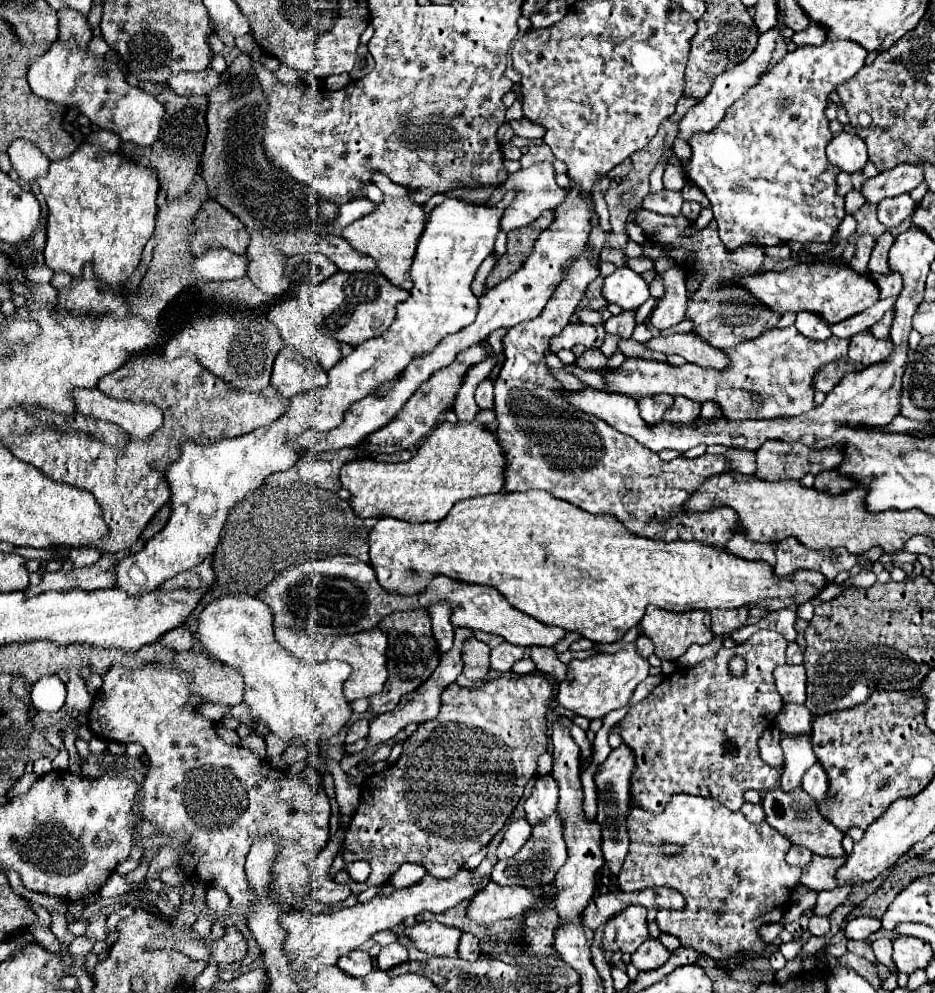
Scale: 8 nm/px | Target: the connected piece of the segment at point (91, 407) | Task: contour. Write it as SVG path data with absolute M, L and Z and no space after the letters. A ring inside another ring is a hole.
M98 388L94 390L78 390L74 392L76 410L84 416L102 418L118 424L132 438L146 440L156 428L162 426L162 410L154 404L146 402L128 402L128 400L112 400L104 396Z

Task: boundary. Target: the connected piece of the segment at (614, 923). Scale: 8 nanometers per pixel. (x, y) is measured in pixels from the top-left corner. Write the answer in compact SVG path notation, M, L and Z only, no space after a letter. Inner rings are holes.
M634 906L606 922L602 934L602 950L606 958L610 958L614 952L632 954L648 938L646 912L648 910L642 906Z

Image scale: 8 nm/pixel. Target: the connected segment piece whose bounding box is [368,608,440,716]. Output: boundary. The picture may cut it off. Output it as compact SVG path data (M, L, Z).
M424 608L398 610L398 612L392 612L390 616L386 616L378 626L388 636L388 650L386 650L388 680L386 680L382 692L368 698L372 716L380 716L384 712L390 712L390 708L396 708L398 700L406 692L414 692L414 688L422 686L432 676L432 672L434 672L434 668L438 666L438 660L440 660L438 644L436 644L434 634L432 634L428 610L424 610Z

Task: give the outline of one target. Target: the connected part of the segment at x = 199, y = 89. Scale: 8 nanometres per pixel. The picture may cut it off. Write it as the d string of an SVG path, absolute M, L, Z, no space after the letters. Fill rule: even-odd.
M206 68L202 72L178 72L170 76L166 84L180 96L204 96L220 84L220 76L212 68Z

